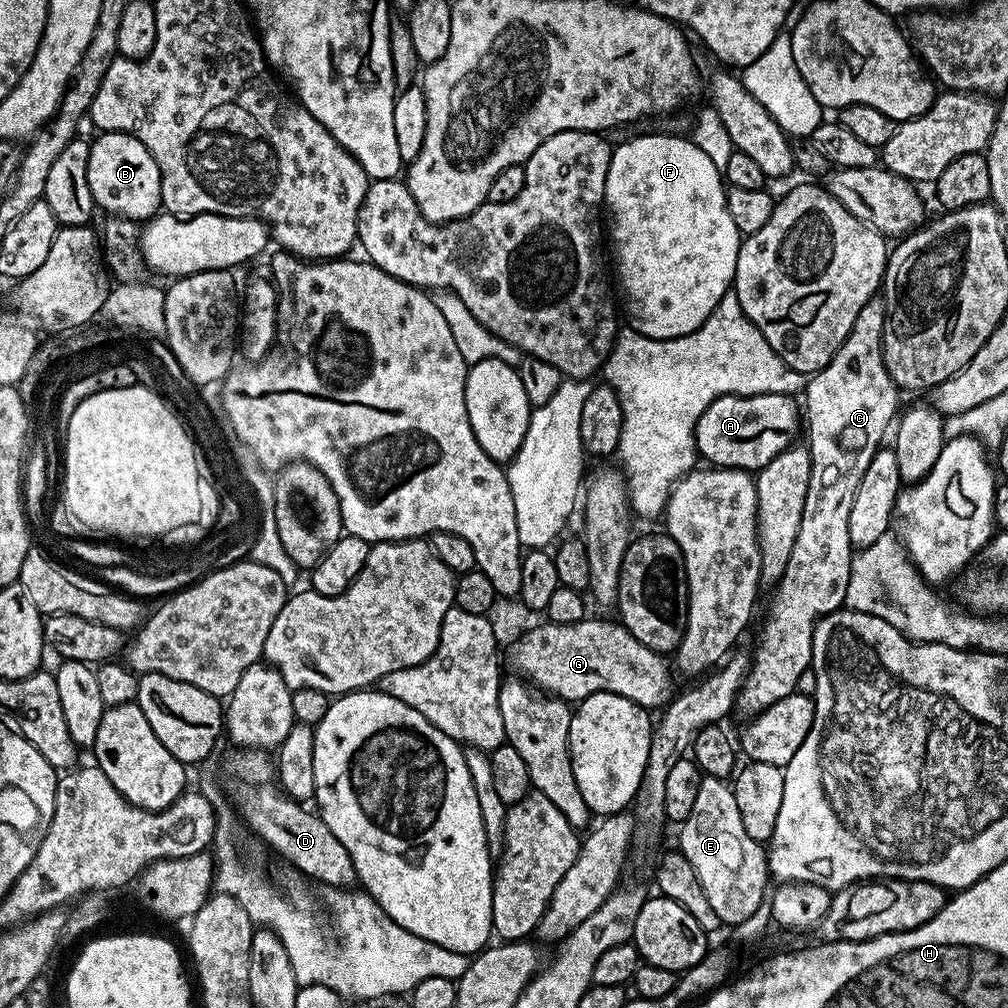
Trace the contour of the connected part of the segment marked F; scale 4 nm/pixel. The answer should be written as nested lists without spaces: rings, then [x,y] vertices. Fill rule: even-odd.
[[[687,135],[636,136],[612,149],[604,208],[607,231],[612,231],[612,256],[624,291],[622,308],[628,311],[627,323],[655,340],[678,338],[698,330],[732,288],[742,239],[734,218],[730,218],[722,169],[714,166]]]

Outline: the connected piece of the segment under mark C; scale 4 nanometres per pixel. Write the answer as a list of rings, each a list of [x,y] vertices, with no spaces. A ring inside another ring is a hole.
[[[874,298],[866,302],[866,306],[858,310],[858,318],[854,318],[854,326],[846,342],[842,342],[832,361],[807,381],[802,393],[806,436],[808,432],[806,447],[812,459],[810,490],[806,490],[806,510],[802,510],[798,542],[794,542],[790,562],[786,562],[786,570],[775,589],[776,597],[764,620],[756,653],[751,653],[748,677],[736,695],[735,711],[741,712],[744,718],[757,716],[762,710],[774,706],[774,702],[796,691],[802,670],[812,666],[816,623],[826,614],[845,607],[846,586],[850,586],[850,566],[854,555],[850,542],[850,510],[854,506],[854,494],[858,491],[858,482],[862,482],[862,474],[866,474],[866,466],[870,466],[870,458],[874,458],[877,448],[885,443],[884,435],[887,432],[889,435],[901,407],[901,393],[884,365],[884,317],[883,299]]]

